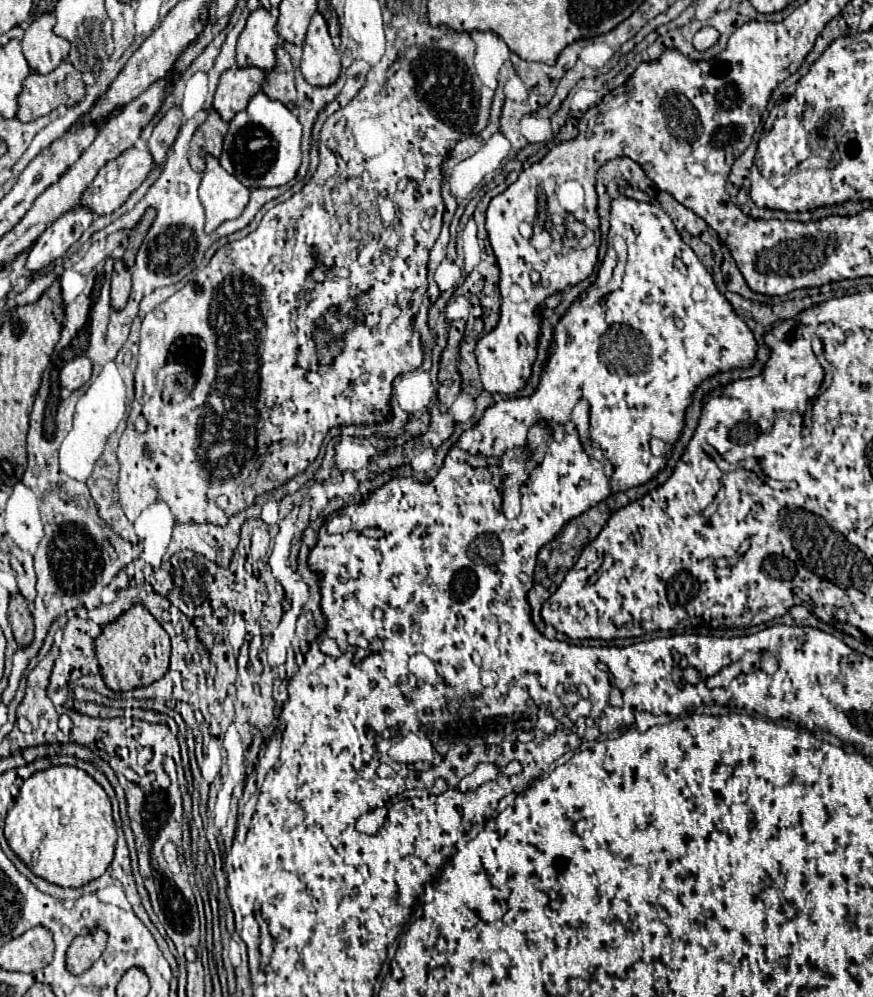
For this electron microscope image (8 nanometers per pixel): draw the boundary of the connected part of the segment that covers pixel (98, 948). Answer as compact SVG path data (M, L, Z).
M99 928L95 932L79 934L67 950L67 970L75 976L89 970L89 966L93 966L93 962L103 954L105 942L107 934Z

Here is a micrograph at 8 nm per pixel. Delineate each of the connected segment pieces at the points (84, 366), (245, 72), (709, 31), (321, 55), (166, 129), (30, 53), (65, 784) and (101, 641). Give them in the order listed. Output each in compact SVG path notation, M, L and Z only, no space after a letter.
M85 356L67 362L61 370L61 386L71 392L81 388L91 378L91 366L91 360Z
M229 68L221 74L213 108L225 122L231 122L233 116L249 104L249 98L261 90L265 72L259 68Z
M705 26L693 36L693 48L699 50L699 52L705 52L713 44L717 44L717 40L719 40L719 32L715 28Z
M317 12L311 18L307 38L303 44L301 74L311 86L331 86L341 72L341 60L329 38L327 24Z
M171 108L155 126L151 138L147 140L147 148L153 156L155 164L163 164L169 148L173 146L181 128L181 108Z
M43 14L31 26L27 26L25 38L21 40L25 60L37 74L49 74L69 54L69 42L65 38L55 36L53 26L55 26L55 16Z
M51 766L27 778L5 818L9 848L35 874L61 888L83 888L105 874L113 860L117 830L105 790L83 770Z
M135 604L131 610L123 612L113 624L107 624L103 628L101 636L95 640L95 652L107 688L111 688L113 692L127 692L149 686L167 674L171 644L167 632L149 614L149 610L141 604Z

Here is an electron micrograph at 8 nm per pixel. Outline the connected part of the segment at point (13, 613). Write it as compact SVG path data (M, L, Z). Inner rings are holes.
M21 594L11 596L9 622L11 622L11 630L13 630L17 644L21 648L29 646L31 640L33 640L33 616L31 616L29 604L25 602L25 598Z

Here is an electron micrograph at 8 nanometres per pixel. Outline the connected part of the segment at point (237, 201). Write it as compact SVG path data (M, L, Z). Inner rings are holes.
M211 154L205 156L207 168L199 186L199 200L205 206L207 222L205 232L211 234L217 226L227 220L239 218L249 202L249 190L231 174L227 174L219 160Z

